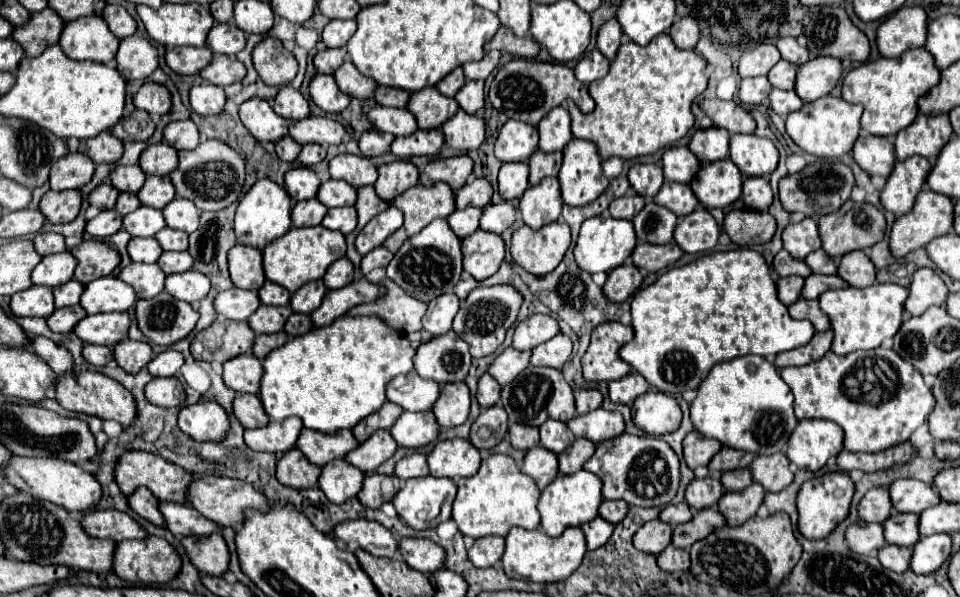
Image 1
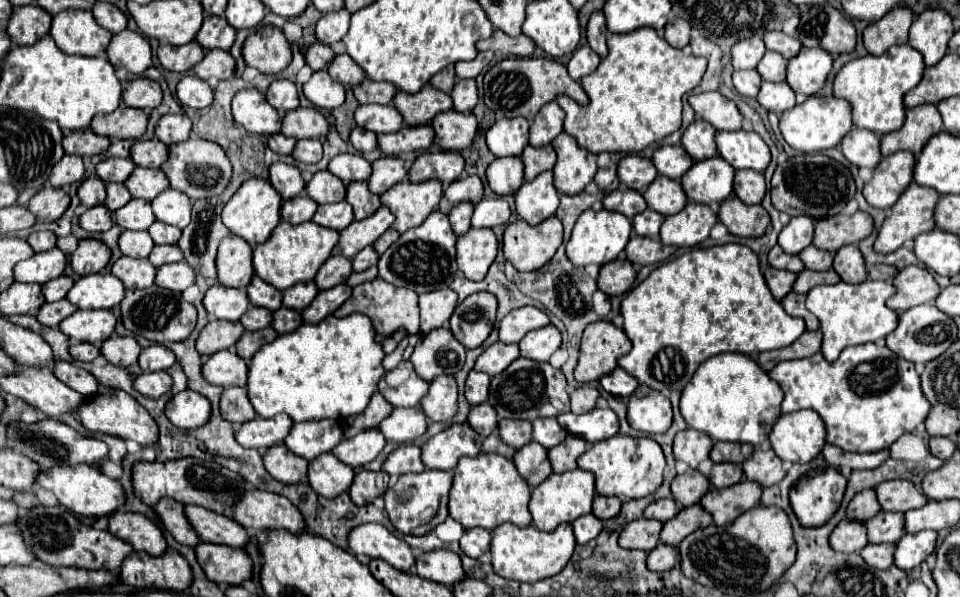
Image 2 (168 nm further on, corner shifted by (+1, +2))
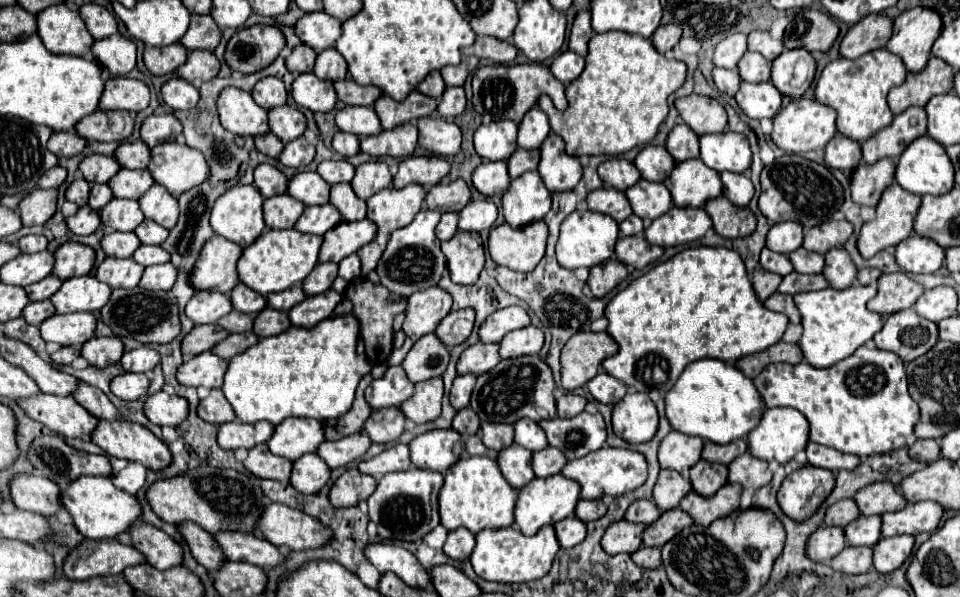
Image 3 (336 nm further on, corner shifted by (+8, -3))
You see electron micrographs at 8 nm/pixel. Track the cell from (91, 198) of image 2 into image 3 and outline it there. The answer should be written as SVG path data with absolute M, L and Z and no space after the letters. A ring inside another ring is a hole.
M76 178L68 190L66 190L66 200L78 204L78 206L84 206L88 202L88 192L90 192L90 184L84 180L84 178Z

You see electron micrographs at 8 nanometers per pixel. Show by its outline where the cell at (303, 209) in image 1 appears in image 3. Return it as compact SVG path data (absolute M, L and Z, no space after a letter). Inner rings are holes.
M282 194L266 198L262 204L264 222L268 228L292 228L300 214L304 212L304 204L296 202L296 198Z

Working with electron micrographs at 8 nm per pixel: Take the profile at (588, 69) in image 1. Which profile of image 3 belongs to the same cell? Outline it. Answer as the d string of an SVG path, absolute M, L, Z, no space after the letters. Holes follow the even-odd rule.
M572 50L562 52L560 56L554 58L554 62L550 64L550 72L562 82L562 84L570 84L572 80L576 80L576 76L580 76L584 70L584 58L576 56Z

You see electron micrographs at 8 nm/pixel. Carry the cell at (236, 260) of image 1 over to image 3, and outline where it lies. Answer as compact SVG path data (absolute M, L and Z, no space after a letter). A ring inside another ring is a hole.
M212 236L196 258L190 284L196 290L216 290L228 294L238 284L236 262L240 256L242 248L238 244L232 244L222 236Z

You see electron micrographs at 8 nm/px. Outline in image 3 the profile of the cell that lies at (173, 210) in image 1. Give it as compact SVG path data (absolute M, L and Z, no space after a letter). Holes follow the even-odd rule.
M154 184L146 194L142 194L138 204L146 218L158 222L166 230L170 230L178 220L176 198L168 190L164 190L164 186L160 184Z

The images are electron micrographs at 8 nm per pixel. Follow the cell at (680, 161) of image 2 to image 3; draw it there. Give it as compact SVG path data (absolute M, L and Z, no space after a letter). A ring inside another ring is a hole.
M644 146L642 152L636 156L634 166L638 168L640 176L648 182L662 182L668 178L668 172L674 168L674 158L668 154L664 146Z

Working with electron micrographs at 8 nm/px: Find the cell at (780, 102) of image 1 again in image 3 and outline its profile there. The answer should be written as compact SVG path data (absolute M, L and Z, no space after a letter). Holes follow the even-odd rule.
M742 82L734 98L740 110L754 120L774 118L782 102L782 94L770 82L758 82L758 84Z

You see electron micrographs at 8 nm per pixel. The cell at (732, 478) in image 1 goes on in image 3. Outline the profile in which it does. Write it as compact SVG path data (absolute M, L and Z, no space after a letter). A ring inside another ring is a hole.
M700 460L690 468L692 490L700 496L712 496L720 486L726 484L726 478L728 478L728 466L724 464L712 464Z

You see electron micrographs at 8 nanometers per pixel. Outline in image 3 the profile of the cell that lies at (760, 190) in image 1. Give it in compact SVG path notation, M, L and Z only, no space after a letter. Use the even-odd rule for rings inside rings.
M720 172L722 184L724 184L724 196L732 200L736 206L748 206L750 198L754 196L754 186L746 174L734 174L734 172Z

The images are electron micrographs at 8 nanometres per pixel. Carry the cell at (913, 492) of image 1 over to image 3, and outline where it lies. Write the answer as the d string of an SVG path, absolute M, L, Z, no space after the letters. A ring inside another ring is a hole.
M876 482L860 488L854 498L860 514L872 516L872 514L884 514L884 512L896 512L906 506L904 496L896 490L894 484L888 482Z

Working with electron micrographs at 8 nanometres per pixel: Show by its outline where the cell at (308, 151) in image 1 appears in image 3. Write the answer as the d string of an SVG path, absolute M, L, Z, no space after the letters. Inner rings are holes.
M298 136L296 140L292 140L284 146L278 160L284 166L294 166L294 168L296 166L308 166L314 160L314 146L304 136Z

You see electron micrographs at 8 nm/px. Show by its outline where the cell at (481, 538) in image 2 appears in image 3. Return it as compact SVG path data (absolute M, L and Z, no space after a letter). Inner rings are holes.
M456 528L456 530L448 532L442 552L452 560L468 560L474 544L476 544L476 540L474 540L472 532L468 532L466 528Z

